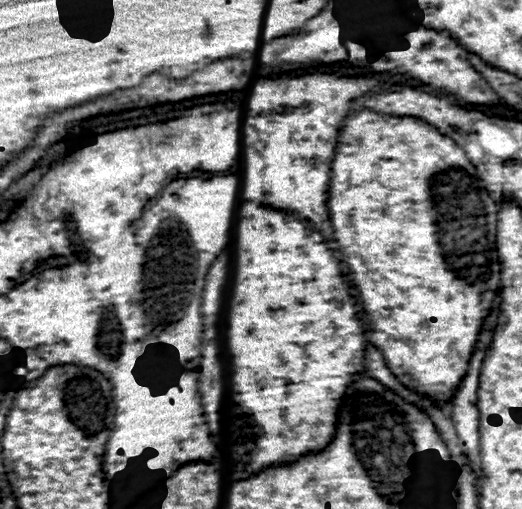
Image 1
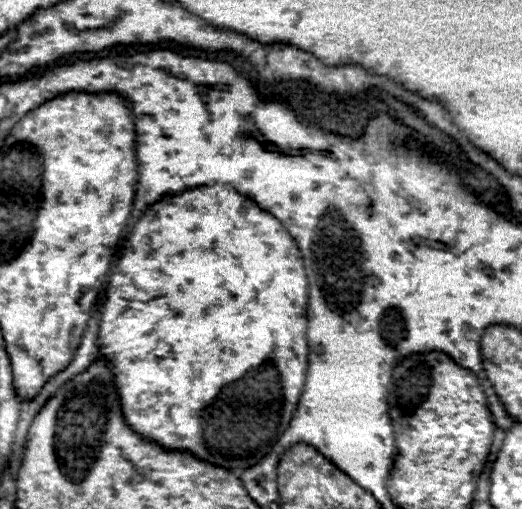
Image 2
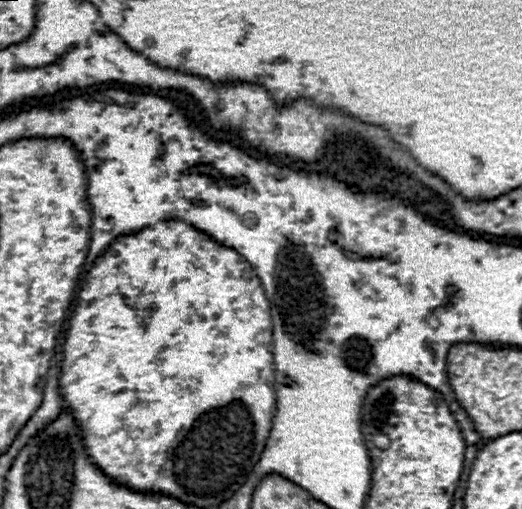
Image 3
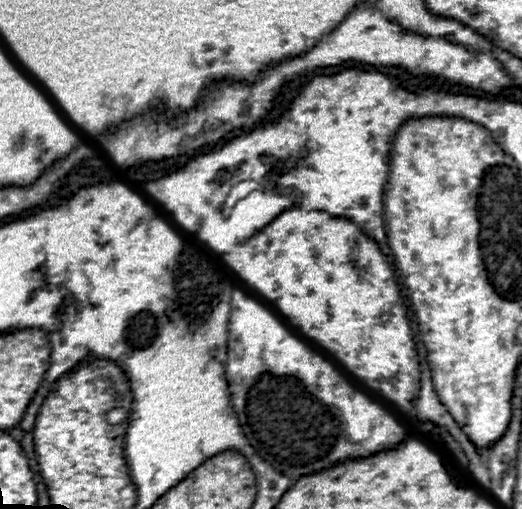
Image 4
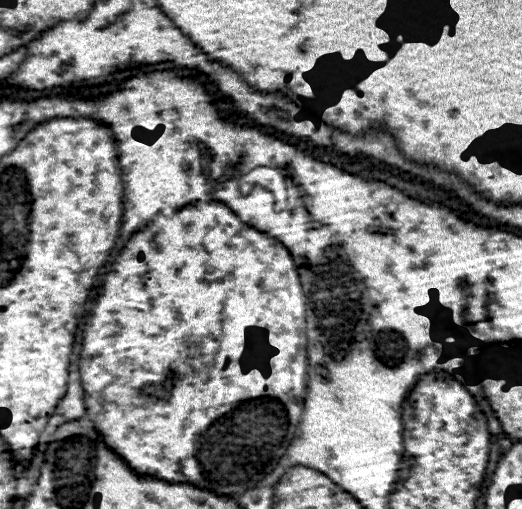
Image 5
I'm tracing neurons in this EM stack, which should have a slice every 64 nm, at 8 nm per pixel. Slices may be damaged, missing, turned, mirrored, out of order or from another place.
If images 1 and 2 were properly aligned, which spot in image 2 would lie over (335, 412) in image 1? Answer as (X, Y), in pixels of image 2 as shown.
(128, 384)

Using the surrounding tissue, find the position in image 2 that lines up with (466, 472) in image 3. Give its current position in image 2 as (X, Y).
(493, 460)

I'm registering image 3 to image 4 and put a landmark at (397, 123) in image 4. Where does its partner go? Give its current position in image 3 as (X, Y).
(71, 151)

